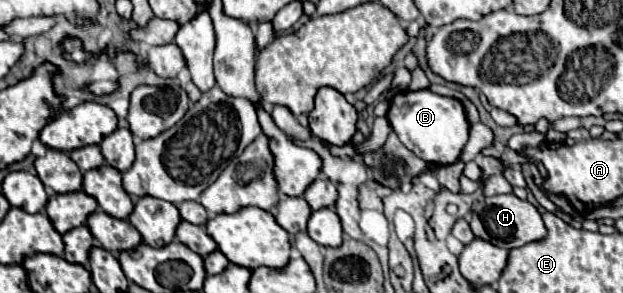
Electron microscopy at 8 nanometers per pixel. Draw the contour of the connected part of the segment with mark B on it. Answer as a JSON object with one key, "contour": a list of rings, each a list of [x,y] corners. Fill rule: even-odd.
{"contour":[[[430,89],[396,93],[390,99],[388,121],[404,147],[408,147],[420,159],[434,163],[434,165],[454,163],[460,157],[460,153],[468,141],[470,125],[466,121],[462,103],[452,97],[436,95]]]}

